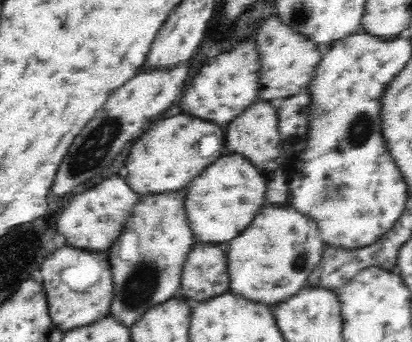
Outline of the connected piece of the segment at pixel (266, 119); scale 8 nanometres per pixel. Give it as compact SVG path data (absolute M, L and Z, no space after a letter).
M263 99L259 100L248 106L241 114L237 115L237 118L233 118L225 126L227 128L227 132L225 132L226 145L229 152L236 151L243 154L256 166L260 166L261 170L270 172L283 164L284 141L280 135L280 127L278 126L280 120L277 118L277 110L273 108L271 102L263 102Z

